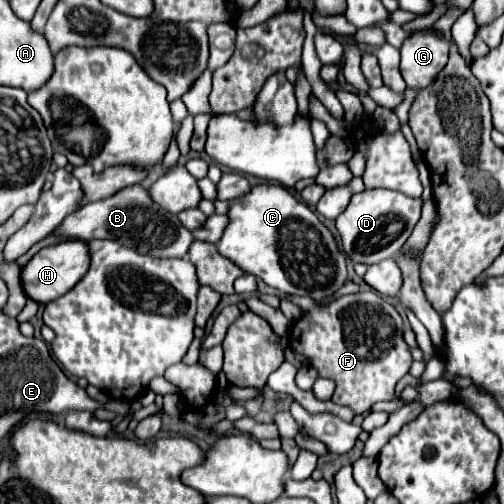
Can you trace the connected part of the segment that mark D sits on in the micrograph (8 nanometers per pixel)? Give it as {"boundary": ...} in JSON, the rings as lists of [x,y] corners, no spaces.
{"boundary":[[[365,189],[355,193],[347,209],[337,217],[337,231],[341,235],[343,253],[353,263],[373,265],[387,257],[393,257],[409,239],[413,227],[421,219],[423,199],[411,199],[403,193],[389,189]]]}

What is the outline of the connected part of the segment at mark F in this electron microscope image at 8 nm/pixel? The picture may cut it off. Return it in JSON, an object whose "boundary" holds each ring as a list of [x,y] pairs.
{"boundary":[[[363,291],[353,295],[343,295],[329,303],[325,309],[317,307],[309,297],[289,297],[303,309],[303,315],[293,323],[289,345],[297,353],[303,353],[311,359],[311,365],[319,371],[319,377],[333,377],[337,389],[333,393],[333,403],[347,405],[353,409],[355,415],[367,413],[379,401],[393,401],[393,389],[397,381],[407,375],[411,367],[411,353],[407,343],[403,341],[403,319],[395,311],[393,305],[383,301],[377,293]]]}

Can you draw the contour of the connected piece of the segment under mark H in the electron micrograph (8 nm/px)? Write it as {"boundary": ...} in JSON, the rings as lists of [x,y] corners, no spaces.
{"boundary":[[[65,241],[57,245],[49,245],[41,249],[37,255],[33,255],[23,267],[21,267],[21,285],[29,299],[33,299],[39,305],[45,305],[69,289],[85,275],[89,269],[89,249],[85,247],[85,241]]]}

